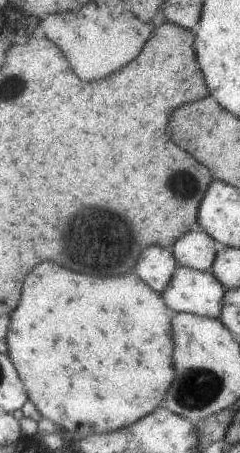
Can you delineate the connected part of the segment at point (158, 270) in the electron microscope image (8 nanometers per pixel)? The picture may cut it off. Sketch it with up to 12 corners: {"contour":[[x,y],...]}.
{"contour":[[153,245],[132,272],[163,294],[178,265],[173,249]]}

